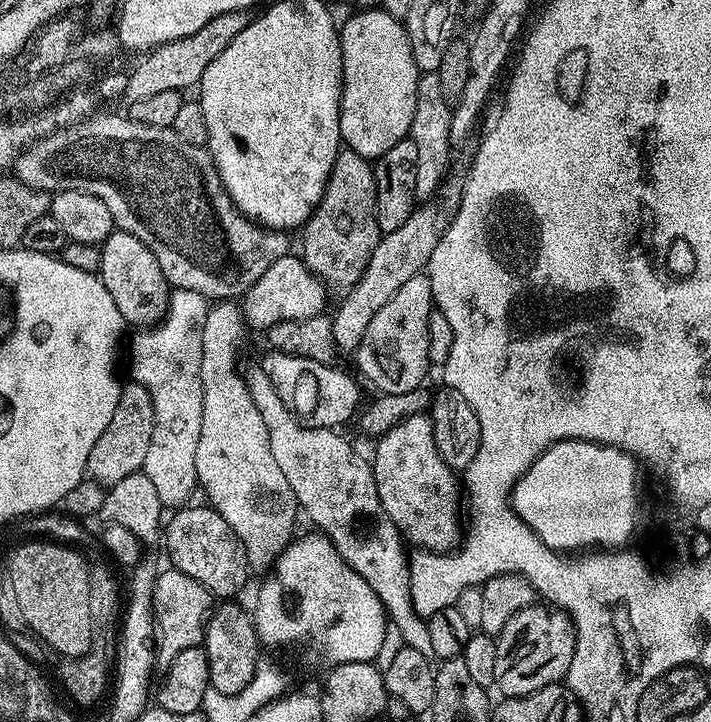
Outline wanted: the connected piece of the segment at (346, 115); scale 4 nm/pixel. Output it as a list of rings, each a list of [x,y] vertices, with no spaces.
[[[383,7],[354,12],[338,28],[344,67],[344,88],[340,92],[340,139],[344,148],[375,162],[397,142],[409,139],[422,73],[410,50],[408,29],[401,21],[385,12]]]

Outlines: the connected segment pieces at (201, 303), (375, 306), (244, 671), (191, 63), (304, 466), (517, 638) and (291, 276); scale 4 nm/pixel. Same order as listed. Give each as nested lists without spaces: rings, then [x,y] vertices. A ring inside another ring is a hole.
[[[172,288],[168,294],[168,308],[164,315],[156,321],[155,324],[141,328],[135,333],[136,337],[132,340],[132,376],[131,379],[135,383],[146,386],[146,390],[150,394],[150,402],[154,402],[154,434],[150,434],[150,450],[146,453],[146,462],[144,463],[142,471],[146,474],[146,478],[150,478],[151,484],[156,487],[158,498],[161,505],[165,509],[175,510],[183,508],[189,503],[188,500],[192,495],[198,492],[198,483],[195,474],[194,457],[197,451],[198,434],[201,433],[202,421],[202,379],[199,370],[202,369],[202,334],[206,325],[206,316],[210,307],[210,301],[207,296],[198,294],[195,290],[182,290],[181,288]]]
[[[450,184],[442,192],[445,209],[436,209],[432,202],[425,203],[417,207],[410,218],[406,218],[406,223],[398,226],[396,232],[381,235],[378,246],[374,246],[374,254],[370,254],[370,262],[362,278],[341,299],[344,301],[337,306],[332,316],[332,333],[337,353],[355,353],[362,342],[362,334],[366,334],[366,326],[370,326],[370,318],[374,318],[374,314],[378,314],[378,310],[382,310],[382,306],[386,306],[386,302],[390,302],[390,298],[394,298],[394,294],[398,294],[398,290],[410,282],[410,278],[421,275],[427,269],[430,254],[434,254],[434,246],[438,246],[442,234],[448,229],[450,214],[460,204],[461,185]]]
[[[240,602],[217,603],[204,626],[202,647],[210,662],[210,688],[218,694],[238,694],[240,690],[246,690],[250,678],[254,678],[256,665],[262,659],[262,645],[256,637],[252,613],[236,603]]]
[[[251,11],[220,14],[218,18],[214,18],[214,22],[208,22],[197,33],[143,53],[137,59],[140,61],[128,72],[128,85],[124,100],[128,104],[133,104],[142,98],[150,98],[153,94],[166,90],[183,93],[184,88],[195,89],[199,85],[202,74],[206,74],[206,66],[210,66],[210,62],[214,62],[214,58],[218,58],[218,54],[222,54],[222,50],[226,50],[226,46],[230,46],[230,42],[234,42],[238,34],[242,34],[242,30],[246,30],[252,18]]]
[[[243,365],[242,377],[270,436],[273,457],[292,486],[303,513],[323,535],[330,537],[339,556],[364,578],[378,595],[385,616],[399,634],[401,643],[428,659],[435,659],[428,623],[414,610],[410,594],[408,554],[397,527],[390,521],[378,497],[371,461],[362,456],[340,432],[331,428],[309,428],[282,402],[263,365]]]
[[[537,602],[528,608],[518,610],[510,622],[500,632],[496,640],[498,650],[498,662],[494,662],[494,674],[496,675],[495,687],[500,688],[500,696],[525,696],[534,690],[542,690],[542,686],[559,684],[565,679],[570,670],[570,662],[574,658],[574,646],[576,645],[576,631],[572,620],[564,613],[563,608],[554,608],[547,602]]]
[[[295,254],[278,258],[258,282],[244,294],[242,311],[245,323],[252,329],[267,330],[278,322],[298,321],[300,318],[319,316],[325,311],[328,290],[317,276],[304,264],[303,259]]]

